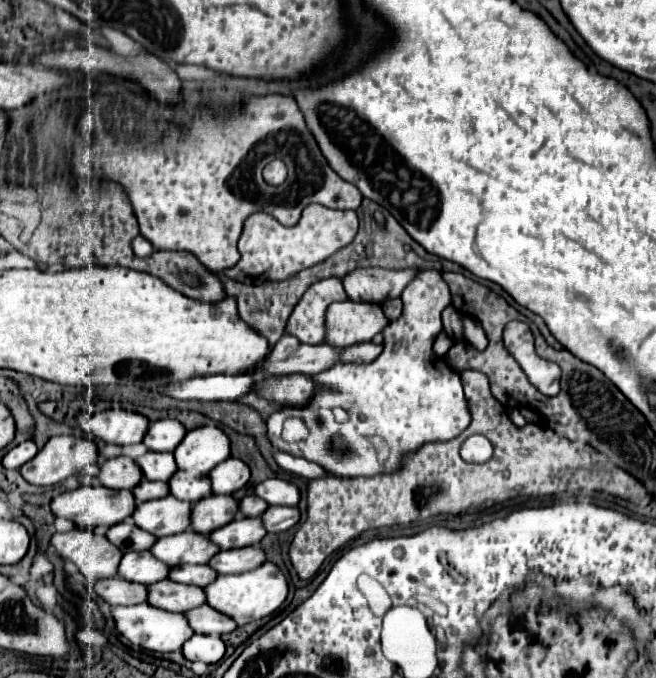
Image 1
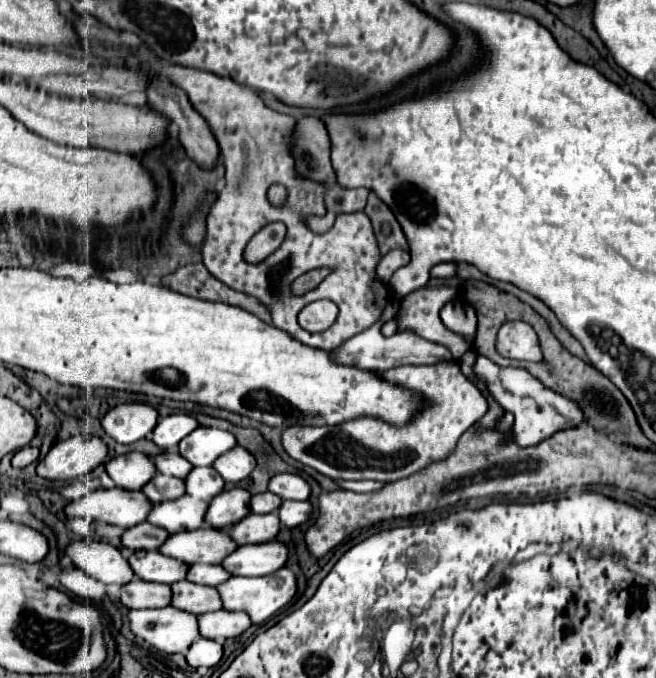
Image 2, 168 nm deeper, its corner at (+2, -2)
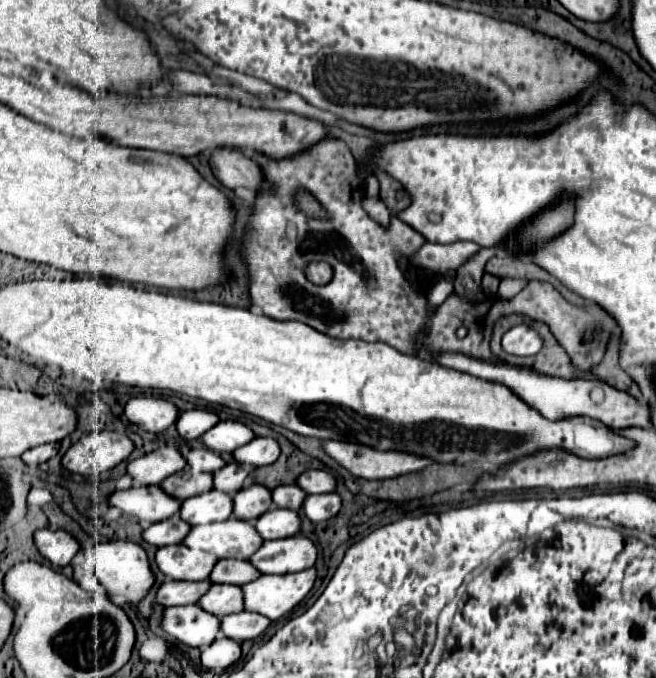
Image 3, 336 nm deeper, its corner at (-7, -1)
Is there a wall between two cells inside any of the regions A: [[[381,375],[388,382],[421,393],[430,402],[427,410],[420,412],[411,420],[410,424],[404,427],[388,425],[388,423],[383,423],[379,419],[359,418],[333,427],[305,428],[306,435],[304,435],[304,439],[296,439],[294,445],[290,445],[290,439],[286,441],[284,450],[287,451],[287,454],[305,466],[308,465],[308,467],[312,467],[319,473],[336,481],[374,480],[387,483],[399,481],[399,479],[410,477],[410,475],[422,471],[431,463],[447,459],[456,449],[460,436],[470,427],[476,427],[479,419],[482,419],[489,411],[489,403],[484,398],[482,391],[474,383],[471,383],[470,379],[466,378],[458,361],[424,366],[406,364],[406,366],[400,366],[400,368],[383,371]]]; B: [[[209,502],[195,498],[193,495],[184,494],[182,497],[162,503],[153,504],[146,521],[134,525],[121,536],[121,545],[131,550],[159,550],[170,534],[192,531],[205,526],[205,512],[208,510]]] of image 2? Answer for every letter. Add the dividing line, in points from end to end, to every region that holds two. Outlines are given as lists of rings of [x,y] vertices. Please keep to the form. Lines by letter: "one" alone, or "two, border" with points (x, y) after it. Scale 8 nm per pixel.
A: one
B: two, border (146, 520), (154, 525), (163, 527), (171, 533)

